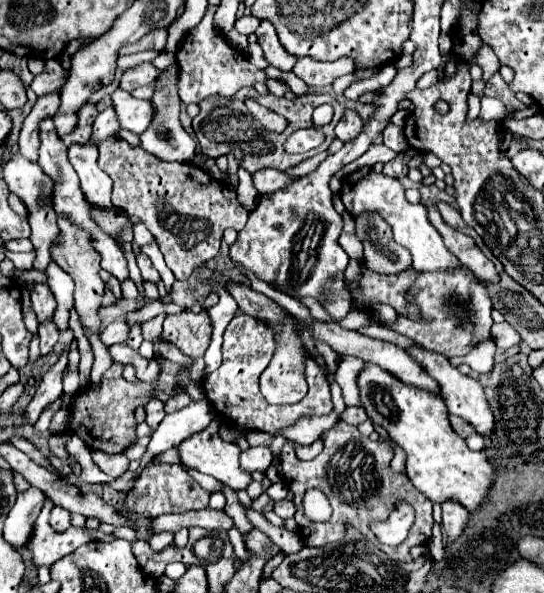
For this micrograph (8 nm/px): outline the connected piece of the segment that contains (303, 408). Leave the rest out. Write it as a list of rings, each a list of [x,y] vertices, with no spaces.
[[[237,313],[233,321],[227,325],[223,335],[223,363],[217,371],[203,377],[203,389],[207,399],[213,405],[213,411],[223,419],[233,423],[235,427],[245,429],[259,429],[267,431],[275,437],[283,433],[283,429],[295,425],[301,417],[313,417],[313,415],[327,415],[333,411],[329,383],[313,357],[307,357],[305,361],[305,379],[309,383],[307,395],[295,403],[295,405],[269,405],[261,391],[259,391],[259,375],[269,365],[271,357],[275,353],[275,333],[269,327],[259,325],[253,317],[245,313]]]

